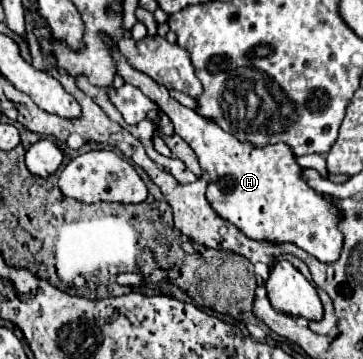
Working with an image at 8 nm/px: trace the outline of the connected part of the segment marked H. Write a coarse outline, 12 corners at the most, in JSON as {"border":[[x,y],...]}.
{"border":[[131,68],[117,74],[171,118],[211,180],[207,200],[247,238],[327,264],[339,210],[287,144],[257,148]]}

